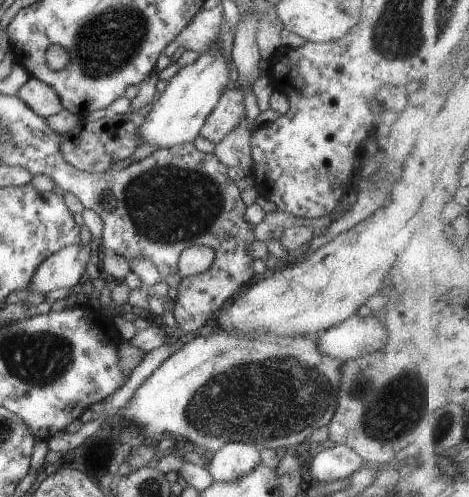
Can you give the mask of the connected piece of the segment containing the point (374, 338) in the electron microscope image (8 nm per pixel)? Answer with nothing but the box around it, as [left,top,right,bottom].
[315,314,388,366]

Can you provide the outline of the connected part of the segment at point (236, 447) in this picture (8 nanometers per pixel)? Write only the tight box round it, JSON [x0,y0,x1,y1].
[205,443,261,481]

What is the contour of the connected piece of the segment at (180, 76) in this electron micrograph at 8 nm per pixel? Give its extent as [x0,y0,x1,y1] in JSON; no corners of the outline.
[136,43,228,149]

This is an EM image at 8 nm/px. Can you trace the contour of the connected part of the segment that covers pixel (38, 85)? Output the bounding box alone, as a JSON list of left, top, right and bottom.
[16,77,63,118]

